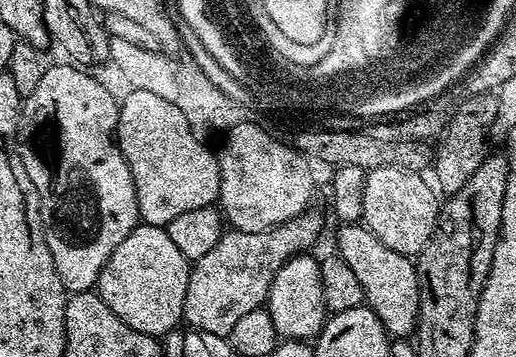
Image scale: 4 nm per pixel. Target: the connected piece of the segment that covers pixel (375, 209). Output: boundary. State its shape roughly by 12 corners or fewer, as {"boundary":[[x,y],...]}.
{"boundary":[[419,171],[366,175],[362,222],[392,252],[417,256],[440,198]]}

